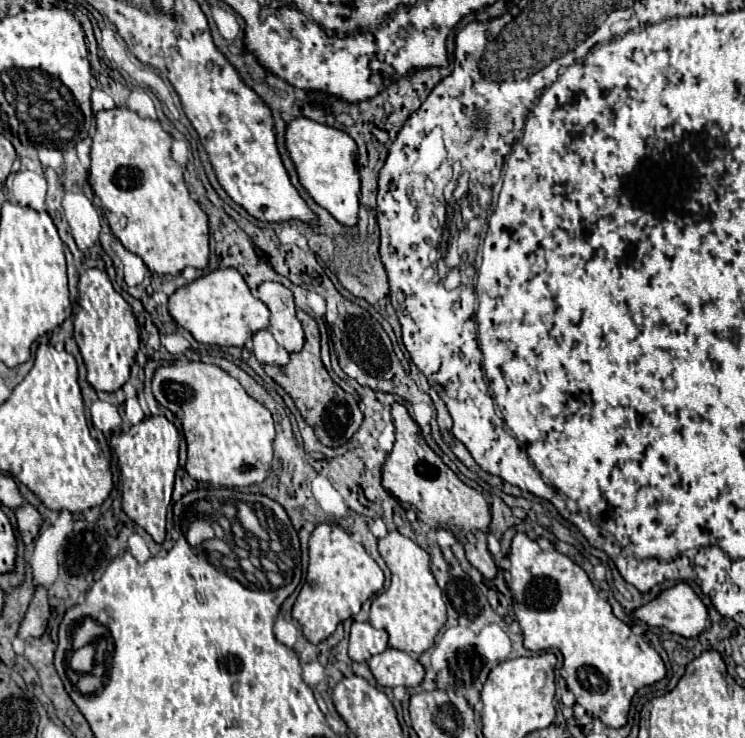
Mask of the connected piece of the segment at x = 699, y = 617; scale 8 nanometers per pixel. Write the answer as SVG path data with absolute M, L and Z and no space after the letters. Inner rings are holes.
M684 582L664 590L656 600L634 610L634 616L648 626L666 628L684 638L700 636L708 626L708 608Z

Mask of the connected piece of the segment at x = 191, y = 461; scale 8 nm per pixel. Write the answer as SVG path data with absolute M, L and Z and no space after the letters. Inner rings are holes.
M188 362L184 366L166 364L154 372L152 392L158 404L174 412L182 422L184 438L188 444L186 472L196 482L206 482L213 488L244 488L250 484L260 484L268 476L272 466L274 420L270 410L250 398L236 378L228 376L222 368L204 362Z

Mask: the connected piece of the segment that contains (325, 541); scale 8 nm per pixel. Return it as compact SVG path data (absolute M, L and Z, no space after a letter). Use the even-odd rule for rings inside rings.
M318 524L310 536L310 562L308 562L308 574L304 580L304 586L294 602L292 608L292 618L296 622L300 622L304 636L312 642L312 644L320 644L324 642L338 626L338 622L352 618L360 612L360 606L374 596L376 592L380 592L384 586L384 572L380 570L380 566L372 560L372 556L364 550L364 546L360 542L354 542L352 536L342 530L340 526L332 526L332 524Z

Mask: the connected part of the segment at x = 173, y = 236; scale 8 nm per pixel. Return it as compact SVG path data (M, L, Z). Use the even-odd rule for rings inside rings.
M128 108L102 110L96 114L96 134L92 138L92 168L90 186L102 202L102 212L114 236L124 244L126 250L140 256L150 272L158 276L178 276L184 268L206 268L208 266L208 216L196 200L192 200L182 166L170 156L172 136L162 130L160 122L144 120Z

